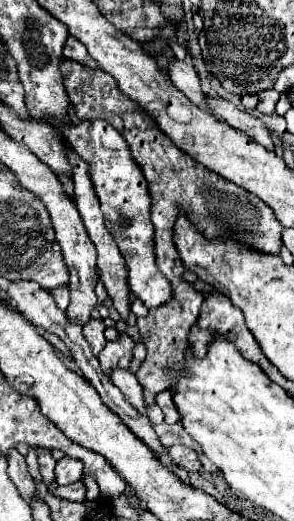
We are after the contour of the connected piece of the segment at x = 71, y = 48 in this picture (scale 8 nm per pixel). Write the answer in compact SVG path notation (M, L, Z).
M70 36L66 46L64 46L64 58L76 60L76 62L80 62L84 66L90 66L90 68L96 68L96 62L90 58L90 54L84 48L84 44L80 40L76 40L74 36Z

